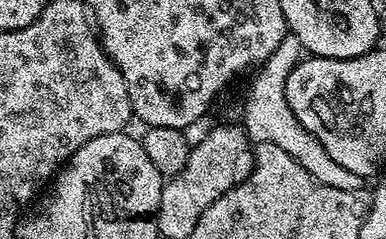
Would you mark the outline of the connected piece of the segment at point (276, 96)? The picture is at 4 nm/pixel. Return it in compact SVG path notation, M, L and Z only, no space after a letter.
M280 54L271 56L253 75L257 76L248 88L248 97L244 100L244 120L242 119L242 127L249 141L253 145L273 144L286 150L286 154L290 154L290 158L294 158L294 162L298 162L302 170L309 172L322 186L334 186L334 190L364 188L365 177L346 170L346 166L338 166L338 162L334 162L334 158L326 154L326 146L322 146L322 142L318 142L318 138L314 138L314 134L310 134L310 130L306 130L302 122L294 118L294 110L290 110L284 93L290 68L289 65L284 65L282 57Z

